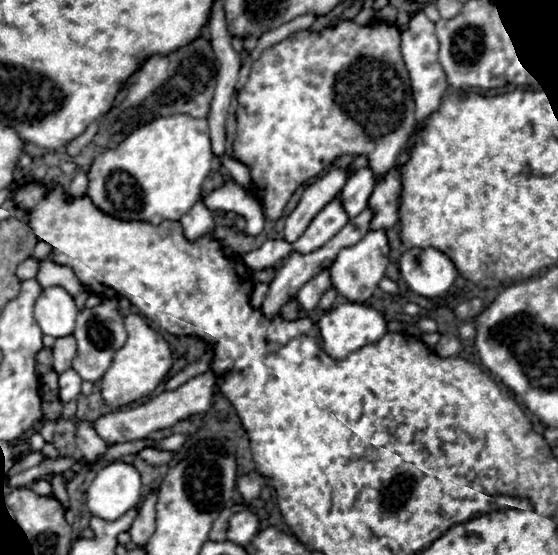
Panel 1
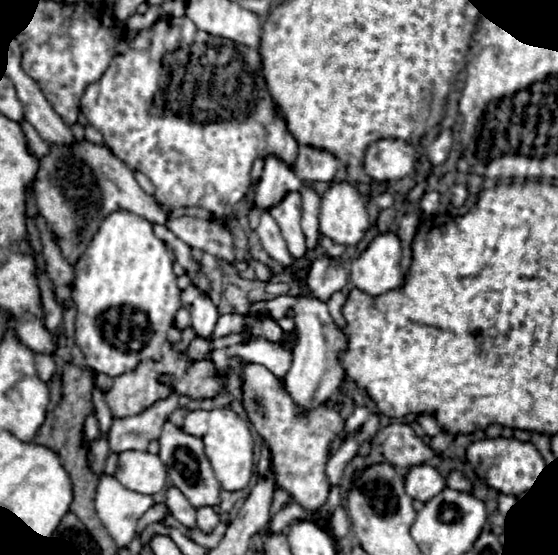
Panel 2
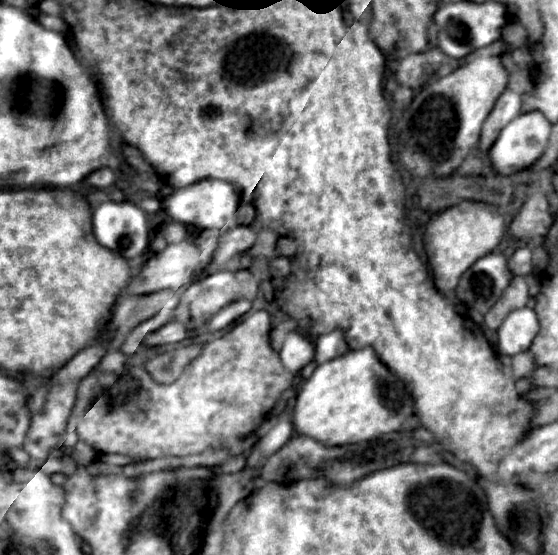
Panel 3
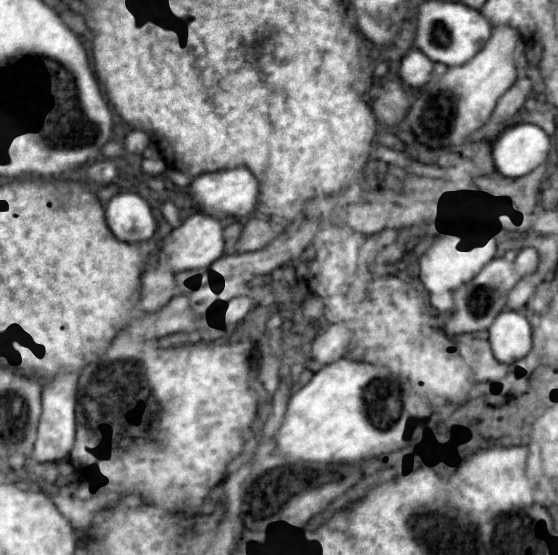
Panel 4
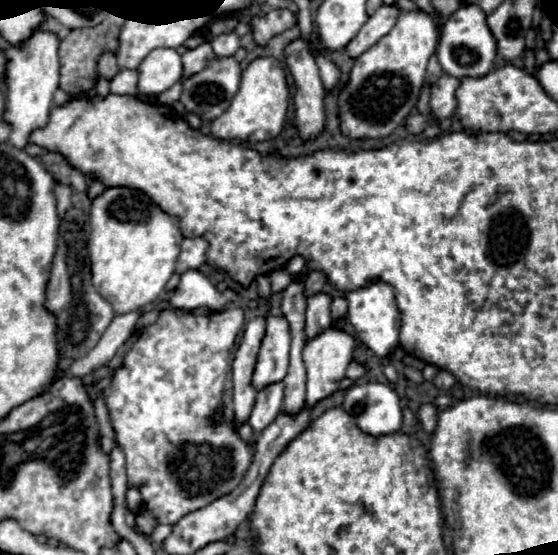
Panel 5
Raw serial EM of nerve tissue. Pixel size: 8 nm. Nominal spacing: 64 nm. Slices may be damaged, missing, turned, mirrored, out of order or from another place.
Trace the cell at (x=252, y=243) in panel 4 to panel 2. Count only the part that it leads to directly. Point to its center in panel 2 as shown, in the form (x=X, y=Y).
(x=325, y=275)

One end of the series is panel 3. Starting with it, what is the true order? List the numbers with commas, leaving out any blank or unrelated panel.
3, 5, 1, 4, 2

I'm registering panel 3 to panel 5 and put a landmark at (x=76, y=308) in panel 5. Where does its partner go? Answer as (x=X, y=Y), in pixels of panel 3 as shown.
(x=308, y=470)

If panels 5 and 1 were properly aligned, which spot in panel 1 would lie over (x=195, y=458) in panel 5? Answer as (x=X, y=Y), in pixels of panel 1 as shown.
(x=364, y=98)

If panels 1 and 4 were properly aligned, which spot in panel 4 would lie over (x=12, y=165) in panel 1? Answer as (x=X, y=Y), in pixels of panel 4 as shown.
(x=477, y=470)

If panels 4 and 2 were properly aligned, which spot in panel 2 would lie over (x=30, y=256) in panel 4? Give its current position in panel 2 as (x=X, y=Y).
(x=389, y=53)

